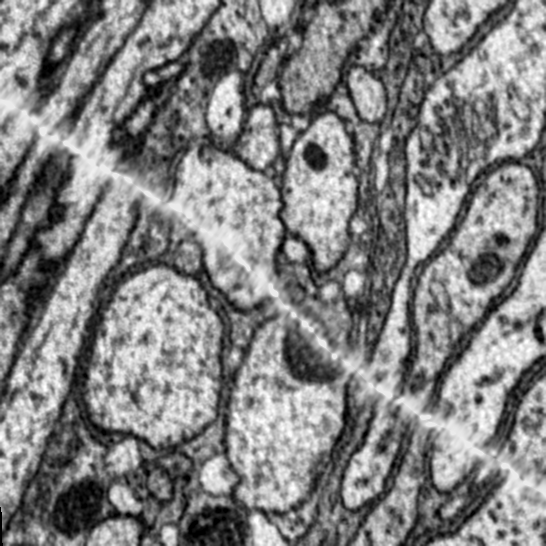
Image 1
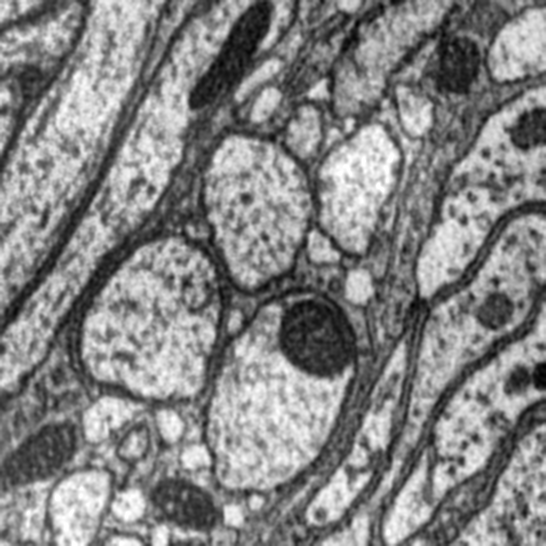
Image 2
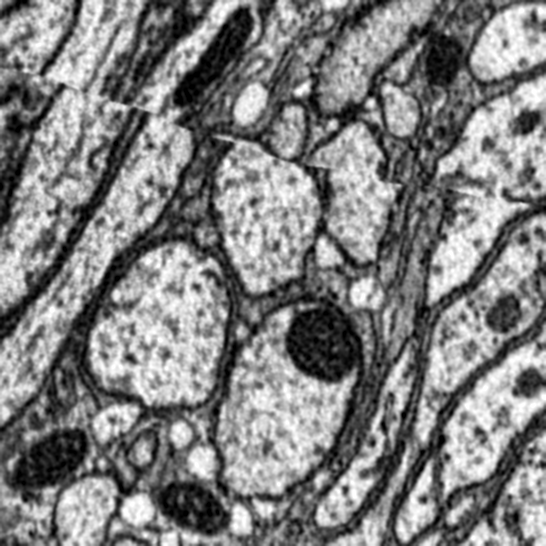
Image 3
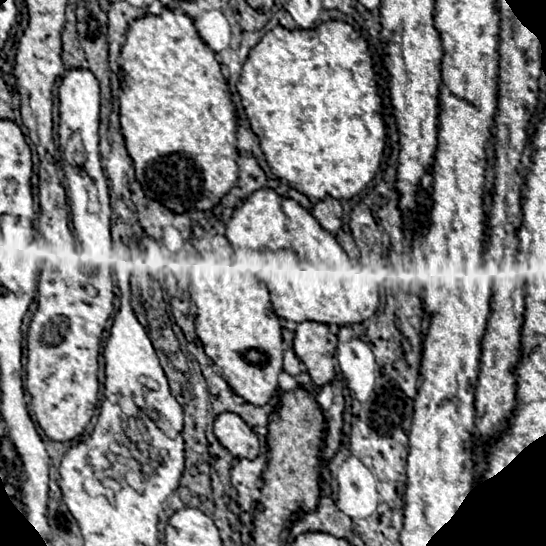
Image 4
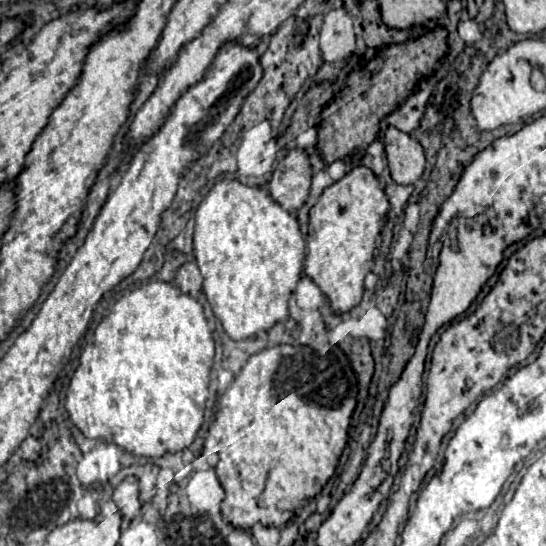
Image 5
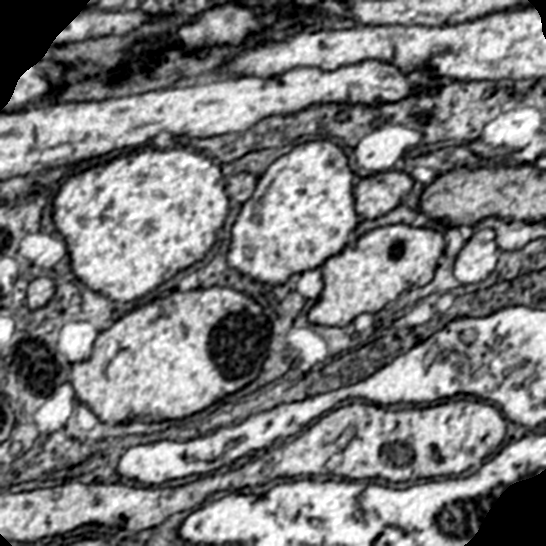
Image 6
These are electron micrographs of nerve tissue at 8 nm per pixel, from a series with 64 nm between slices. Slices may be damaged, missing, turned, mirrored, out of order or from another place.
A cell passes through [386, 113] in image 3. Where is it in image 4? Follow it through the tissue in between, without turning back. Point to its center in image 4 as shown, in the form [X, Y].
[240, 441]

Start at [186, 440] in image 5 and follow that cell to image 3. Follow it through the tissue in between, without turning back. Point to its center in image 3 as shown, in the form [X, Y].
[159, 336]

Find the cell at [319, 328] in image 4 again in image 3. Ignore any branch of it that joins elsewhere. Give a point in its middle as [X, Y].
[287, 132]

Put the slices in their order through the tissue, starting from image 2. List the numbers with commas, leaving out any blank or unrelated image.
2, 3, 5, 6, 1, 4

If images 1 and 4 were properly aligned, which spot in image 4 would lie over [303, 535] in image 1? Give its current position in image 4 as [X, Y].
[107, 15]

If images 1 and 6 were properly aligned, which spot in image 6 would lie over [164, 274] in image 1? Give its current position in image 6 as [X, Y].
[211, 177]

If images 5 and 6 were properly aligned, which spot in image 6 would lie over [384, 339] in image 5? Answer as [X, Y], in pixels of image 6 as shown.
[313, 368]

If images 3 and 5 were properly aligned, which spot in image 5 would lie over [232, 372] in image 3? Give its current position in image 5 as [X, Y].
[219, 413]

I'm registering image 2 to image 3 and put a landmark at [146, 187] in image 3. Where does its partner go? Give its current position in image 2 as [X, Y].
[134, 184]

